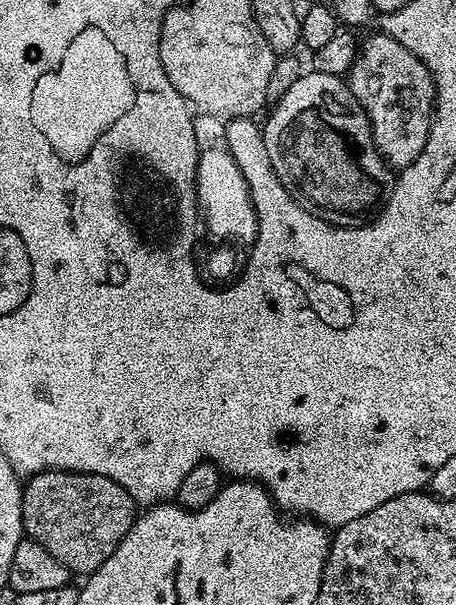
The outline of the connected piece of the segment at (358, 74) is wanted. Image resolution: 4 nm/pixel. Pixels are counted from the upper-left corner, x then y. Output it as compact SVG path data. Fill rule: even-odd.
M375 32L368 39L361 41L358 46L358 57L354 60L351 70L346 75L348 87L352 89L352 95L360 102L361 108L372 125L374 144L380 150L385 162L393 168L403 168L410 165L426 148L432 116L436 112L436 85L432 79L432 73L426 68L426 64L418 56L398 44L389 34Z

